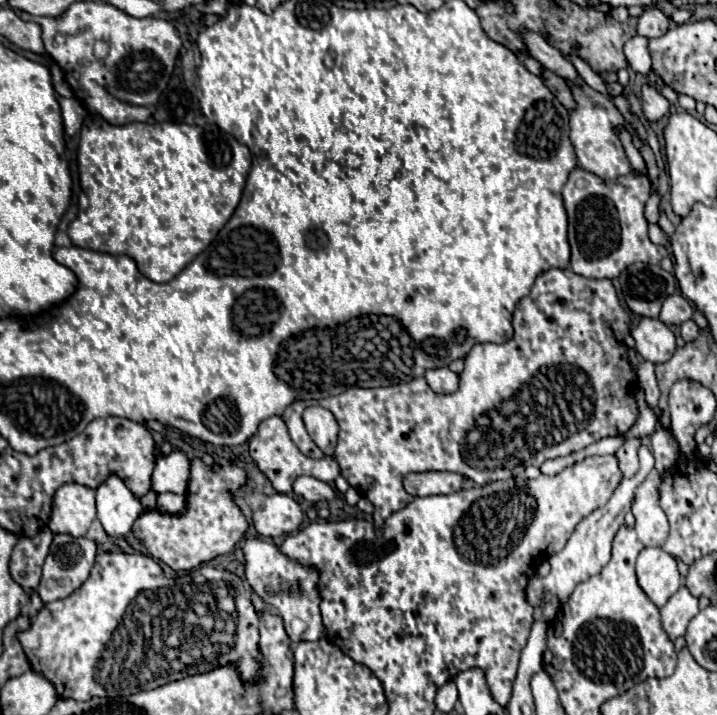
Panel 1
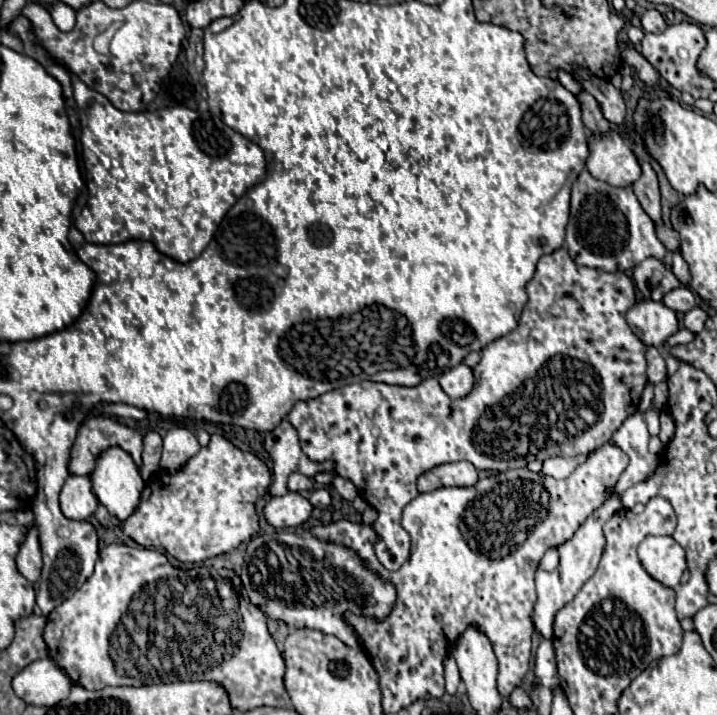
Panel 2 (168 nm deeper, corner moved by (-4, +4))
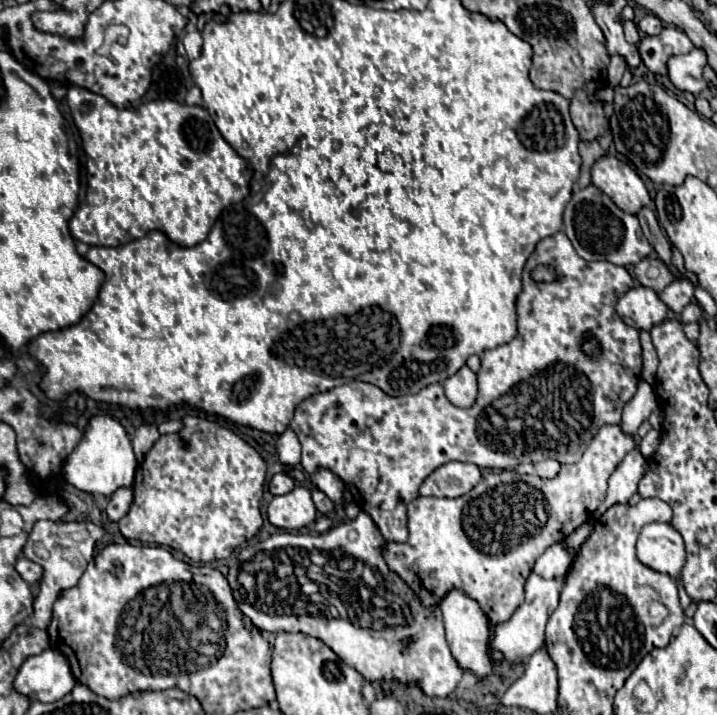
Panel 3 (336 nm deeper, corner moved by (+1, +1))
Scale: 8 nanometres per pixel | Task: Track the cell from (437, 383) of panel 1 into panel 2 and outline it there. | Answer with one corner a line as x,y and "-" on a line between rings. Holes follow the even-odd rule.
458,364
452,372
440,376
440,386
450,398
464,398
474,386
474,372
466,364

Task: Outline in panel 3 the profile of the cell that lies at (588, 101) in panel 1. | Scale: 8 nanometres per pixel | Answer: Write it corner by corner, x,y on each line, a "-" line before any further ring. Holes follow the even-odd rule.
603,155
595,161
591,167
591,183
627,213
637,213
651,201
641,177
625,161
613,155

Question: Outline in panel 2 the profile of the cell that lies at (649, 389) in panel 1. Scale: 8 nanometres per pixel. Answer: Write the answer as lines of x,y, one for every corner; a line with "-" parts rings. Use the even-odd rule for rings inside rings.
650,346
648,352
646,352
646,360
648,360
648,380
652,384
658,384
658,382
666,380
668,370
666,370
666,362
664,362
660,350
654,348
654,346

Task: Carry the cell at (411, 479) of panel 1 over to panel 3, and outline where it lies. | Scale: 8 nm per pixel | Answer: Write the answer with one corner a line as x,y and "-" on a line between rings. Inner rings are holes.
449,461
435,469
421,485
421,495
433,497
459,497
469,493
481,479
481,471
473,463

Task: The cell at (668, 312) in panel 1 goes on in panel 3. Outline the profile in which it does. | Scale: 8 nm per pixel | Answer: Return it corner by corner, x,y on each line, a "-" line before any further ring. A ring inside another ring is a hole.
673,281
671,285
667,285
661,293
659,299
673,311
673,313
681,313
691,301
693,301
693,285
689,281

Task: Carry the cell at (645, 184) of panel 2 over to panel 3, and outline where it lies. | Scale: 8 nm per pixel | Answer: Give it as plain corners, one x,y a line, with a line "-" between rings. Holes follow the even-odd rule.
643,207
643,209
637,213
637,219
639,219
639,223
641,223
641,229
643,229
647,241
653,245
655,253
659,255
659,259
665,261
665,263
669,265
669,269
671,269
677,277
681,277
681,275
677,273
677,269
671,267
671,243
669,243
665,231
659,227
657,217
653,215
653,211
651,211
649,207

